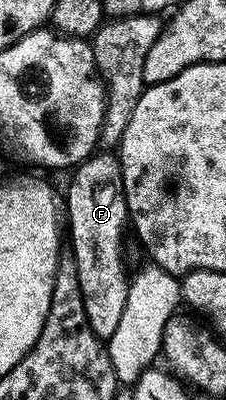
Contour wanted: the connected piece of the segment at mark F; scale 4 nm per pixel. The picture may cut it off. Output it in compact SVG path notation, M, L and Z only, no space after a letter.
M96 152L74 167L71 176L67 186L67 210L65 206L65 226L71 229L69 251L76 260L77 280L81 284L81 300L85 300L89 328L106 340L117 332L121 312L125 312L129 285L129 273L123 263L123 233L129 230L123 173L114 153Z

